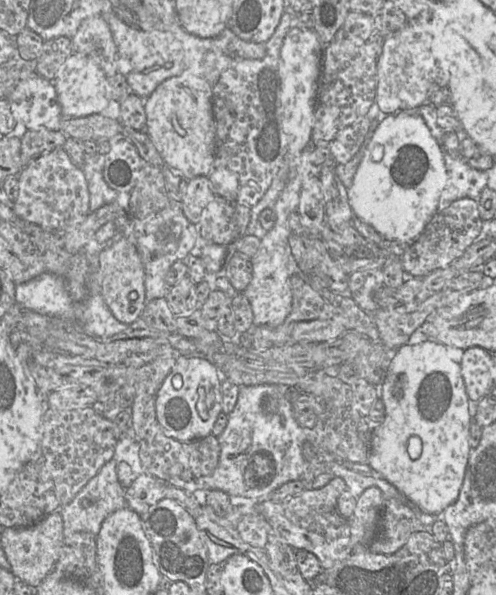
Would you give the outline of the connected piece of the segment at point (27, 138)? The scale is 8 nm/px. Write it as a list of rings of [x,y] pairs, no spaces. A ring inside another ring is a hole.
[[[26,130],[20,138],[20,158],[22,168],[35,157],[55,148],[62,148],[67,137],[68,136],[61,130]]]

